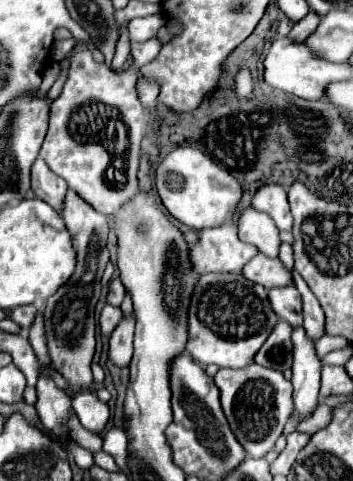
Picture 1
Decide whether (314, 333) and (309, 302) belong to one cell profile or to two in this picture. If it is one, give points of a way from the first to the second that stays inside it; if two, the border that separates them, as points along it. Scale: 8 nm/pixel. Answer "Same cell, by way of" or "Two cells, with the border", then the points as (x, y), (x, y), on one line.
Same cell, by way of (320, 322)

